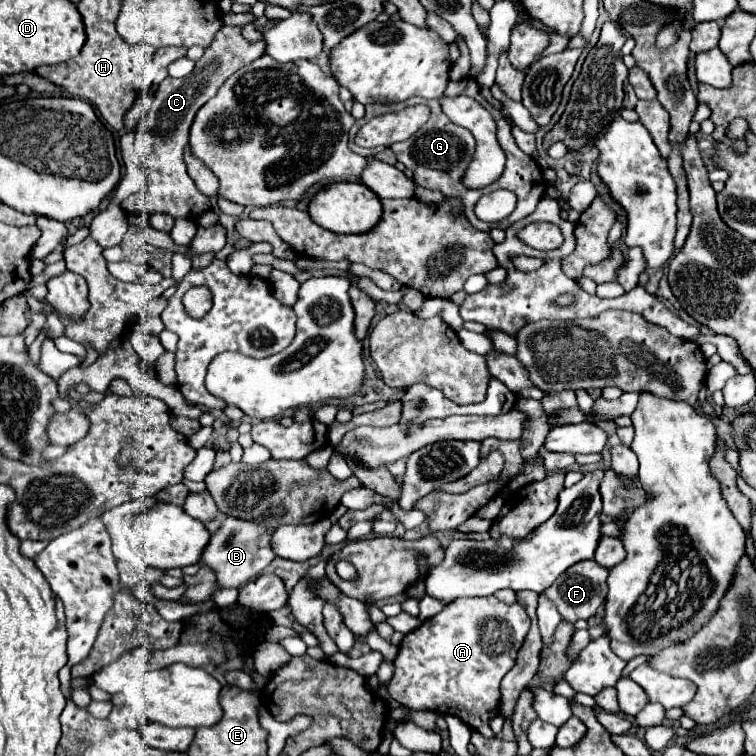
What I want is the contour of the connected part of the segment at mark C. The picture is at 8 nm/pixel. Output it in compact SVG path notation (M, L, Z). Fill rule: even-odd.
M223 26L217 32L211 46L201 56L201 60L197 60L191 74L187 74L181 80L167 76L159 84L159 88L155 92L155 100L153 100L147 116L141 120L137 136L135 136L135 138L157 138L159 140L157 146L151 146L149 152L145 152L145 156L143 156L143 168L149 178L149 184L147 184L145 192L131 194L129 198L125 198L121 202L121 208L127 214L141 214L141 212L157 214L157 212L161 212L161 214L169 214L173 218L183 218L183 206L185 206L187 214L191 218L197 218L203 212L211 210L211 200L197 190L195 182L187 174L183 150L187 146L191 122L193 122L197 110L203 106L203 102L213 98L217 94L219 86L223 86L223 82L231 74L235 74L239 68L251 64L253 60L257 60L259 56L265 54L267 46L261 40L257 40L257 42L245 40L241 30L243 30L243 26Z

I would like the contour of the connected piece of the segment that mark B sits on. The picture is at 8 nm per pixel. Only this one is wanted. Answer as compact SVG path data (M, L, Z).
M227 516L221 528L211 536L211 542L207 544L201 558L201 562L215 572L217 588L241 588L251 578L261 574L275 558L269 546L269 538L271 538L271 532L267 530L265 522L245 522L245 520Z

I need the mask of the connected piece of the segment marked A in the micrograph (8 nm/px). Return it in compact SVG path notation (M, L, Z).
M495 596L487 598L457 598L447 604L437 616L425 620L417 630L409 632L401 646L399 654L393 660L395 674L389 684L391 698L411 710L433 710L439 714L451 714L467 722L469 728L475 728L485 738L493 738L489 722L497 716L499 710L499 684L503 676L513 668L517 650L523 646L531 620L521 604L503 604Z

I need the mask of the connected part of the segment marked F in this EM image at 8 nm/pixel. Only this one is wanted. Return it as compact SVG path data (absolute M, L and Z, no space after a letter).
M583 560L583 562L577 562L575 566L571 566L571 570L565 570L543 594L551 602L555 602L563 620L567 620L567 622L575 622L579 618L587 620L605 602L605 580L607 580L607 576L609 576L607 568L599 566L595 560Z

